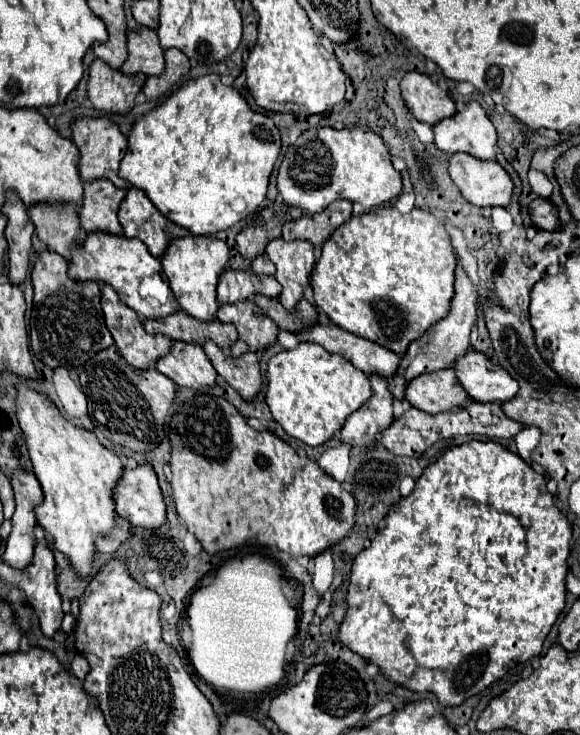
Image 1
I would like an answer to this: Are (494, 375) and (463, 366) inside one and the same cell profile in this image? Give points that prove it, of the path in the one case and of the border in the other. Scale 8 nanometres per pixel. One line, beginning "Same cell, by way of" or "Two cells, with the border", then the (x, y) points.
Same cell, by way of (489, 376)

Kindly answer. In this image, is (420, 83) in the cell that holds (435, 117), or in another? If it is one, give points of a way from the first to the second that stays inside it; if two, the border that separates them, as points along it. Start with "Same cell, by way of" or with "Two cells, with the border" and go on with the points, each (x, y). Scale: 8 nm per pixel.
Same cell, by way of (424, 101)

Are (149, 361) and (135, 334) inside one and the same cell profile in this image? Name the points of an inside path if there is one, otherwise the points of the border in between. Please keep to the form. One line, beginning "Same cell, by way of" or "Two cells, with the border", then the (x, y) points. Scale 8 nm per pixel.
Same cell, by way of (150, 356)

